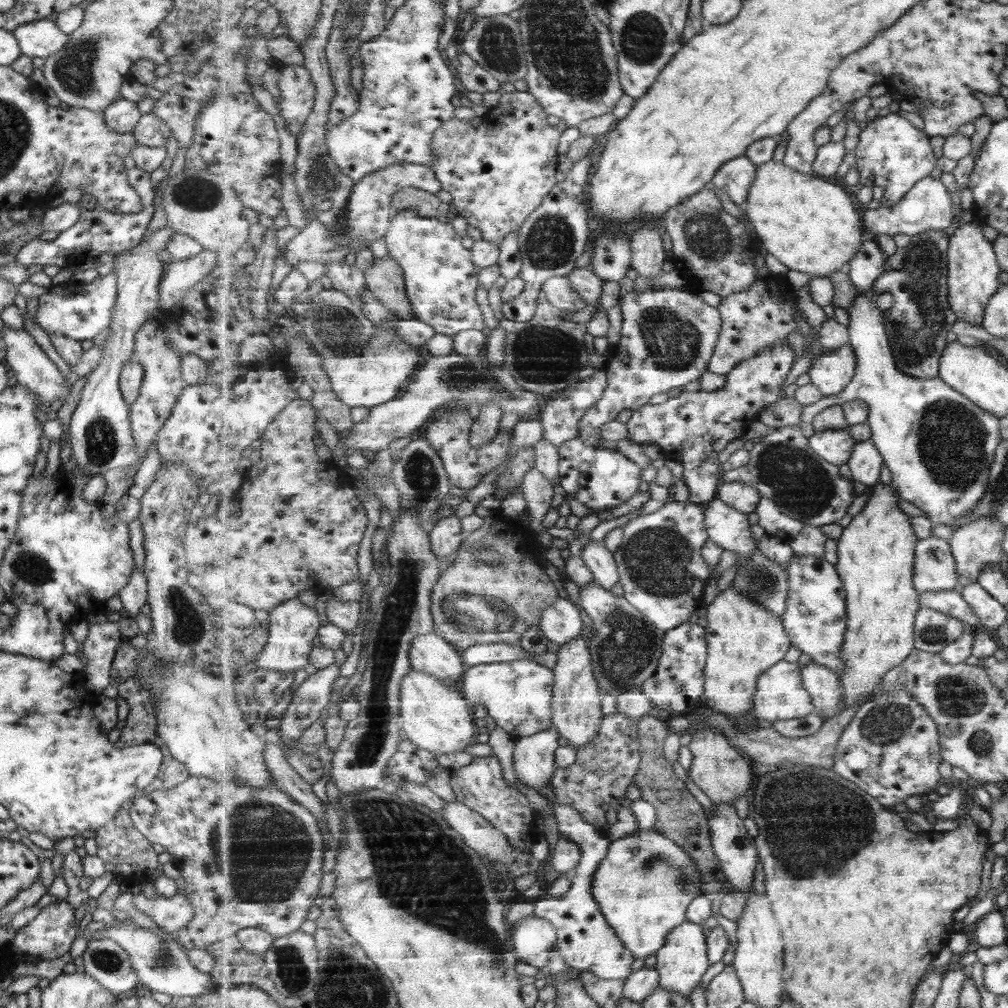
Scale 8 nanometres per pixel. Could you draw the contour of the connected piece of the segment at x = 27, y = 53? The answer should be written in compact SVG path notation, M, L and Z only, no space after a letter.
M46 18L17 26L11 34L17 40L20 55L28 58L45 60L68 42L68 36Z

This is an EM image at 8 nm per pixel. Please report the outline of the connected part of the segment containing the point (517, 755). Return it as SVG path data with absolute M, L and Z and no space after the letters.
M553 725L547 732L541 732L534 736L529 736L517 740L517 746L514 750L514 765L518 772L519 780L523 781L531 788L544 788L549 792L552 784L554 772L557 769L556 751L559 746L559 738L561 738L558 728Z

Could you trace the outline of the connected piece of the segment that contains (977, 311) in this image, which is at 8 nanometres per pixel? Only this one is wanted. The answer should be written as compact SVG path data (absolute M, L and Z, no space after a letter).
M964 223L950 236L947 262L949 302L955 314L959 320L982 325L986 306L1002 285L999 282L1001 268L997 264L997 253L993 250L993 242L983 236L981 227Z

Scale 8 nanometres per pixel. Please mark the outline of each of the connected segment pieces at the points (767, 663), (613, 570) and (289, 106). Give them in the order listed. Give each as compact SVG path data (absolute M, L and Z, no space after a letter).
M729 587L719 593L715 601L707 606L708 659L706 662L706 686L703 708L717 712L730 719L747 716L754 709L758 680L763 672L785 658L785 652L793 644L782 618L778 617L749 596L739 594Z
M583 539L580 557L594 574L594 580L603 588L610 590L620 582L618 564L614 552L607 550L603 542L593 542Z
M274 63L274 66L280 72L277 80L278 88L281 90L277 100L278 107L289 125L289 131L299 138L302 134L301 127L314 111L317 95L315 83L304 65Z

